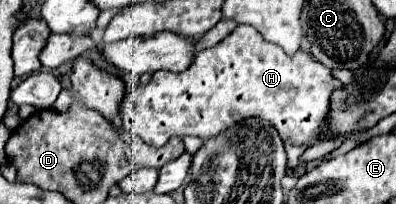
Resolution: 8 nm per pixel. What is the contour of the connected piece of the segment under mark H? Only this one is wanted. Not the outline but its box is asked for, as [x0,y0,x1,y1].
[122,25,342,147]

